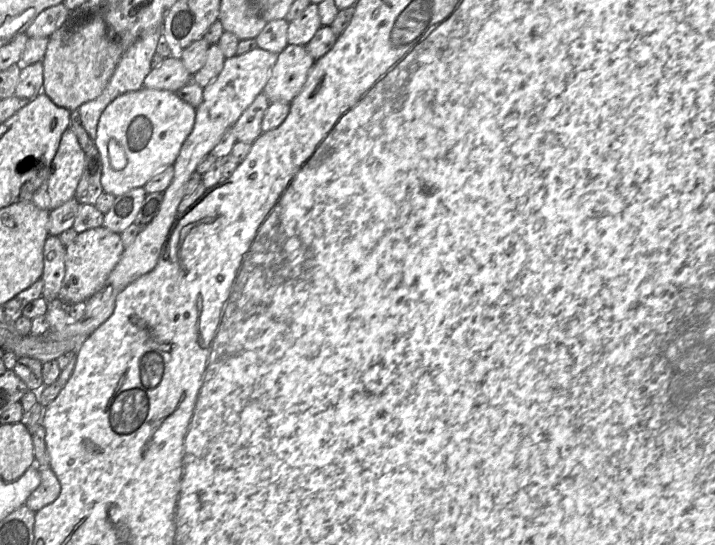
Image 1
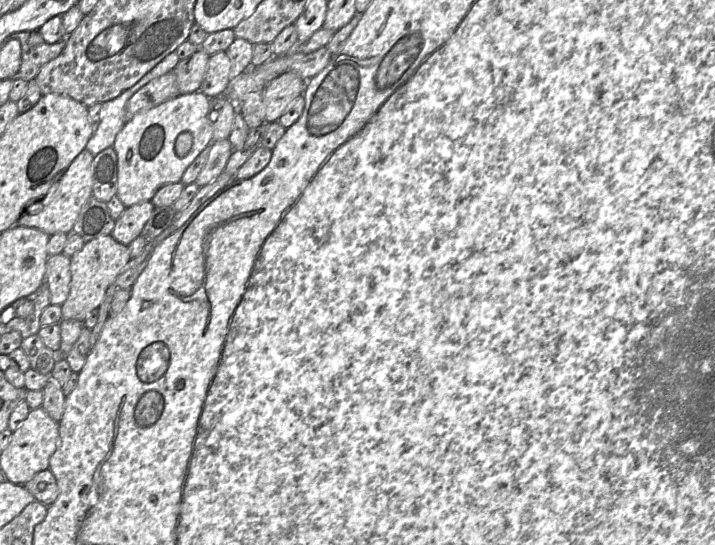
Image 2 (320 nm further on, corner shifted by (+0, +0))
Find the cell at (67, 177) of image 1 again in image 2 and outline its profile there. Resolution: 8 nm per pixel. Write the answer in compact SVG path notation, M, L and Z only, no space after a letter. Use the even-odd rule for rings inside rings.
M86 148L81 151L78 156L72 161L68 169L61 177L58 184L55 184L47 193L47 198L43 198L42 202L39 202L37 206L33 204L25 207L25 213L23 213L17 221L17 225L23 227L31 227L39 229L49 236L57 233L70 234L73 233L73 226L81 212L82 207L92 197L92 161L94 155Z

